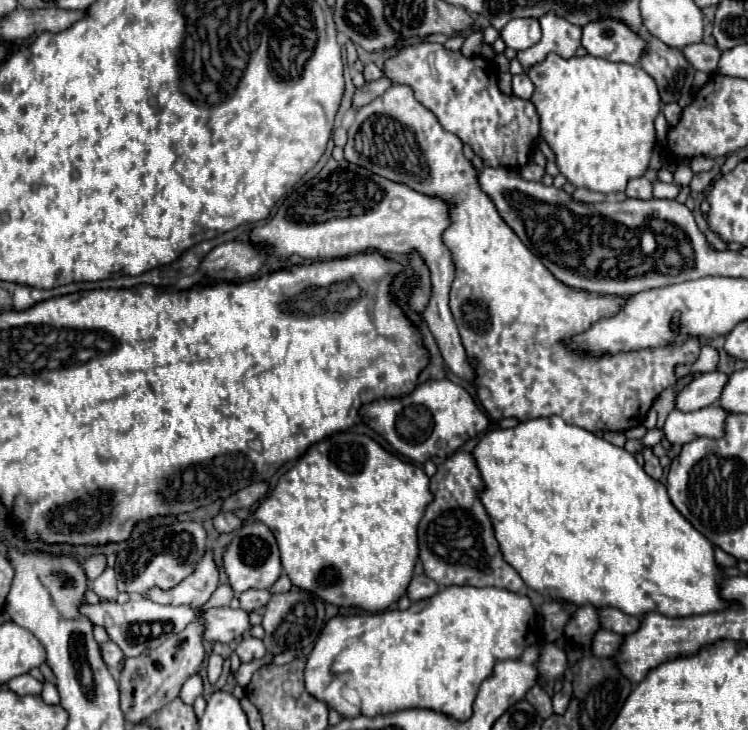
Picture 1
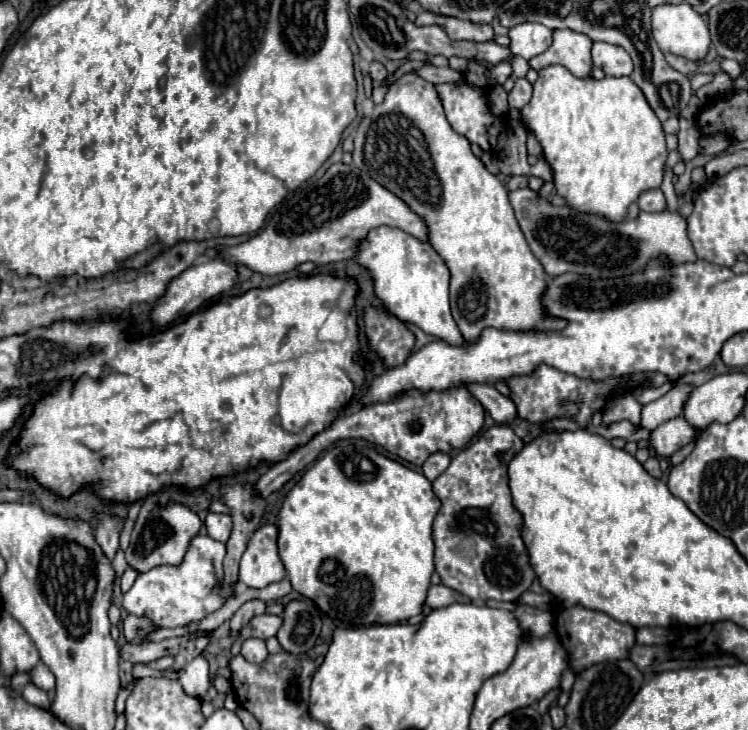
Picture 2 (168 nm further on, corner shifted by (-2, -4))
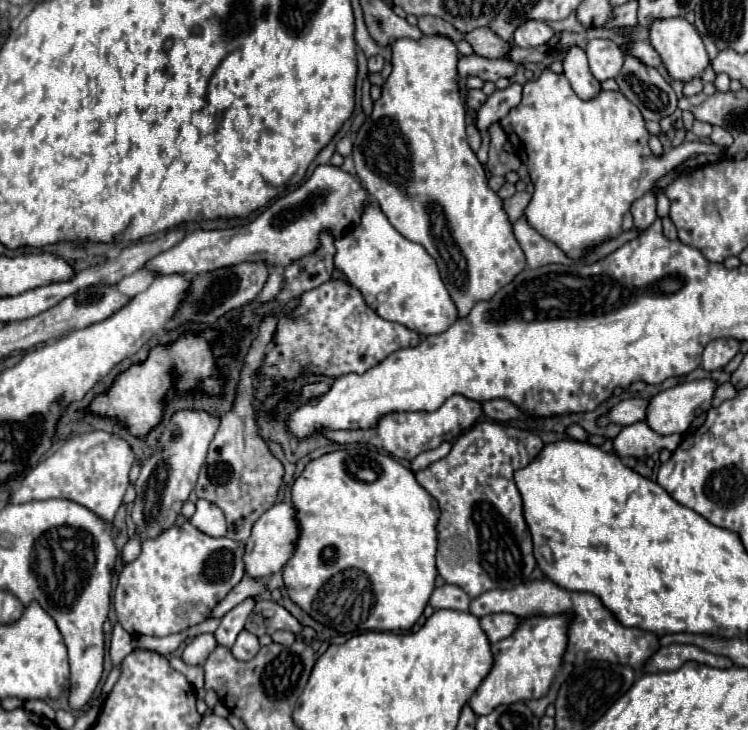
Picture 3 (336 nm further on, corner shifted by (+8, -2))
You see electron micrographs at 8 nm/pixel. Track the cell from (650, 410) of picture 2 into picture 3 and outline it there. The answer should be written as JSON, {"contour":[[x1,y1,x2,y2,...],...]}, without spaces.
{"contour":[[627,398,627,400,621,400,609,412,601,414,597,418,597,424,599,426,609,426,609,424,627,426,627,424,641,422,641,420,645,420,647,404,649,404,647,398]]}

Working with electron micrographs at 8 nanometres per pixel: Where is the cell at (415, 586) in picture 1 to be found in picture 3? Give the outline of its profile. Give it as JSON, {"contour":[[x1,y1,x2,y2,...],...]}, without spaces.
{"contour":[[445,584,441,588,435,588,433,596,431,596,431,606,435,610,439,608,451,608,451,610,469,610,469,602,471,598,459,588,459,586,453,586,453,584]]}

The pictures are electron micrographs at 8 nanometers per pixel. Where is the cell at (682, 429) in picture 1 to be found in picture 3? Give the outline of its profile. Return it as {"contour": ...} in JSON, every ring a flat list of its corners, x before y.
{"contour":[[637,422,637,424,621,428,621,432,613,440,613,452,619,458,627,458,627,456,643,458,643,456,651,456,653,452,659,452,663,448,673,452,679,446,679,442,681,442,679,434,661,436,661,434,653,432,645,422]]}

